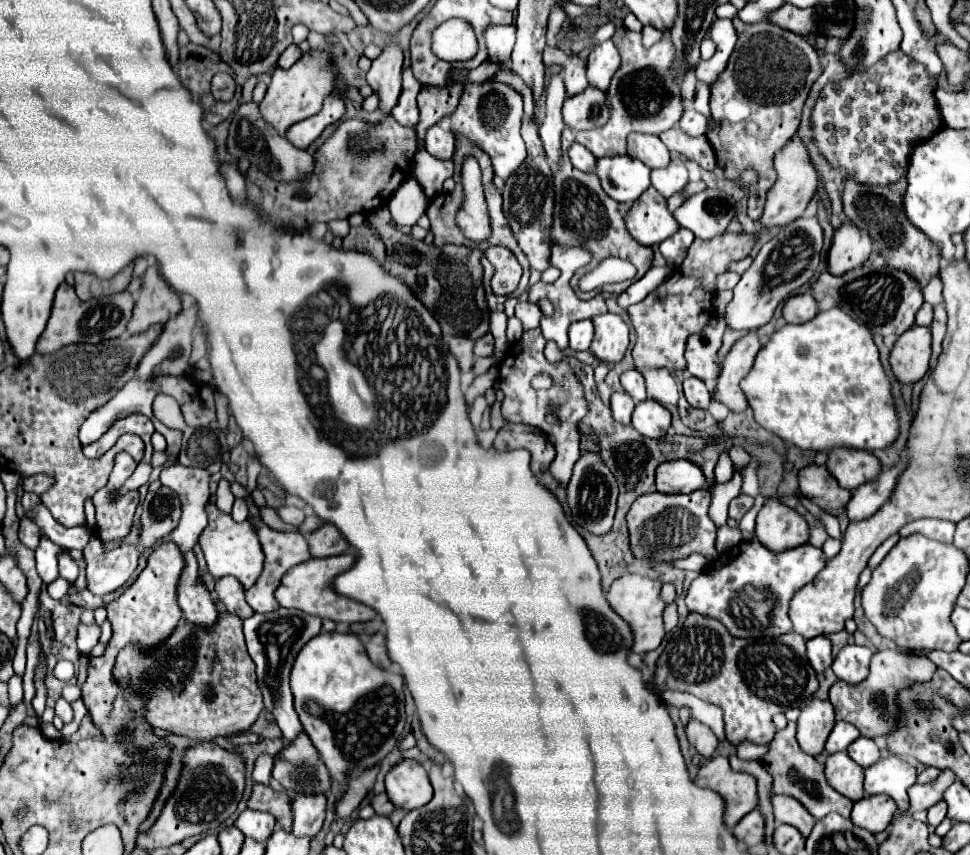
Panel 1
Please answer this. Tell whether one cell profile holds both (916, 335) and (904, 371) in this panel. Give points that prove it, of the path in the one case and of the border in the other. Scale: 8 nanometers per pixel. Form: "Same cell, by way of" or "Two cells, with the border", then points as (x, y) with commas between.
Same cell, by way of (915, 368)

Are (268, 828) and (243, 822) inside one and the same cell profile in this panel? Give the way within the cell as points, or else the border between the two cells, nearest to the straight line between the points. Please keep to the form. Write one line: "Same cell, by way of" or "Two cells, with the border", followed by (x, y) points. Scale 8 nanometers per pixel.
Same cell, by way of (260, 831)

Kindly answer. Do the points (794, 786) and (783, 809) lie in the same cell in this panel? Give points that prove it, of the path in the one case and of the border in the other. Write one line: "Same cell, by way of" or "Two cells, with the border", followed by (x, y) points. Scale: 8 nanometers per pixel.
Two cells, with the border (773, 795), (786, 795), (798, 800), (798, 802), (800, 802), (800, 804), (802, 804), (802, 806), (804, 806), (804, 808), (815, 818), (815, 821)

